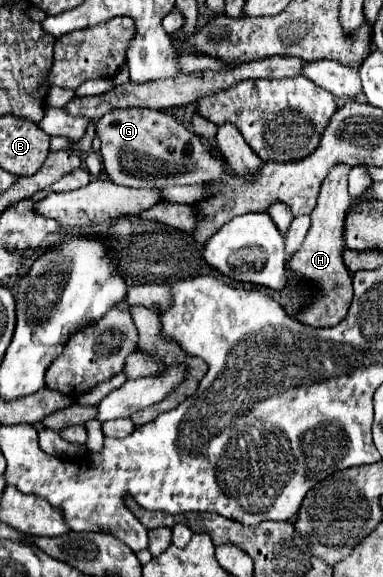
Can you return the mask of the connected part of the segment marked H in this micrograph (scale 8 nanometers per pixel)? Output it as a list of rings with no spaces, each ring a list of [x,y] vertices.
[[[336,166],[328,178],[322,184],[320,190],[320,198],[318,198],[318,206],[312,210],[312,226],[306,234],[306,240],[302,244],[302,248],[290,258],[288,266],[294,272],[300,272],[302,276],[306,276],[310,282],[314,282],[320,288],[320,298],[316,298],[316,302],[312,306],[308,306],[306,310],[302,310],[296,318],[308,326],[316,326],[316,328],[328,328],[328,326],[336,326],[340,320],[344,320],[348,306],[352,302],[352,272],[344,266],[342,254],[344,254],[344,220],[346,220],[346,212],[350,208],[350,198],[348,198],[348,174],[351,167]]]

